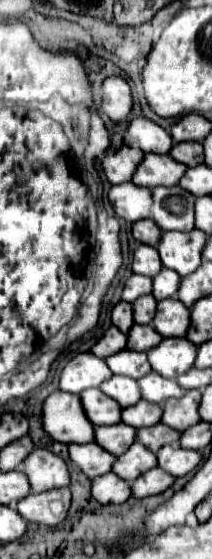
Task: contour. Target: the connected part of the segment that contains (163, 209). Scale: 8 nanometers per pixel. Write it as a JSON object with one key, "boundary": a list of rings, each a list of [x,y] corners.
{"boundary":[[[174,187],[152,189],[152,219],[162,231],[192,231],[194,229],[194,195]]]}

